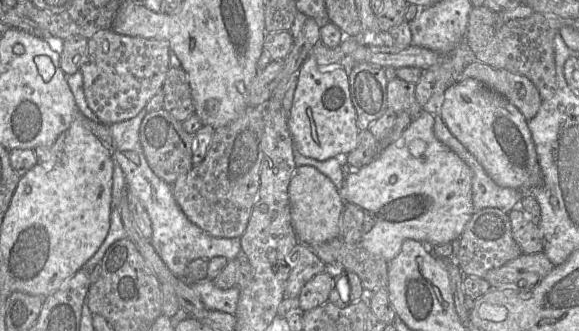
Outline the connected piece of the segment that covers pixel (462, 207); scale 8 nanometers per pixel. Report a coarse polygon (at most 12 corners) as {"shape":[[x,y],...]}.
{"shape":[[423,111],[340,194],[361,246],[459,238],[475,210],[468,165]]}

